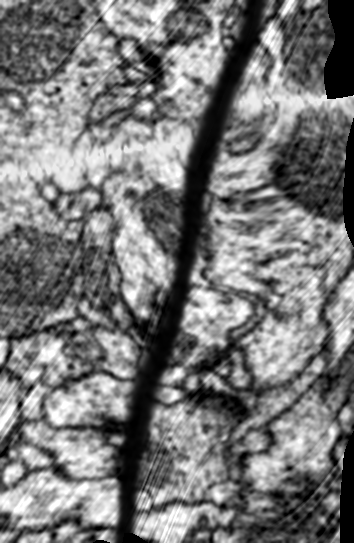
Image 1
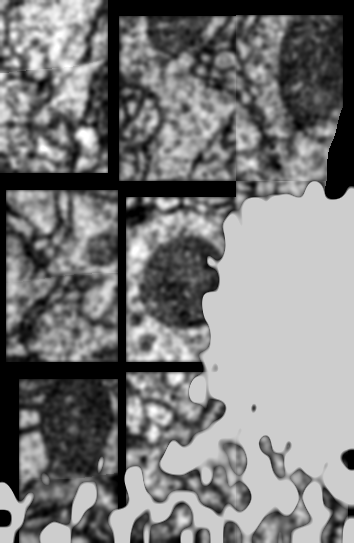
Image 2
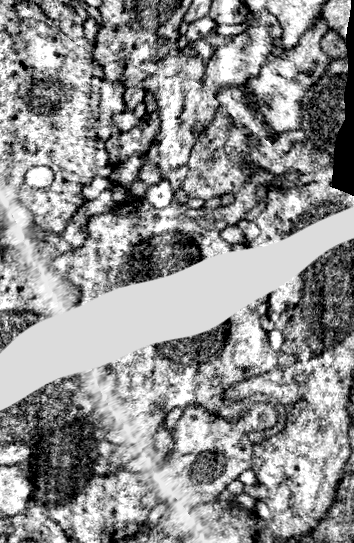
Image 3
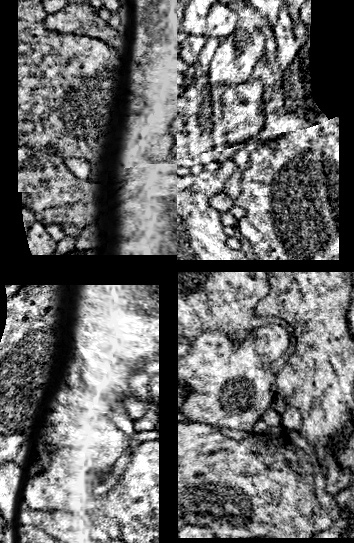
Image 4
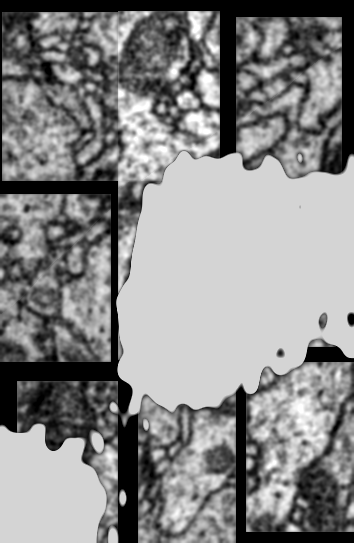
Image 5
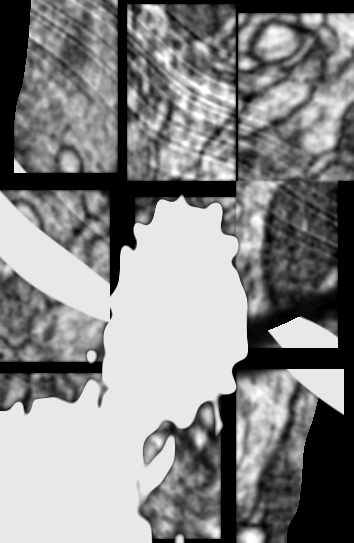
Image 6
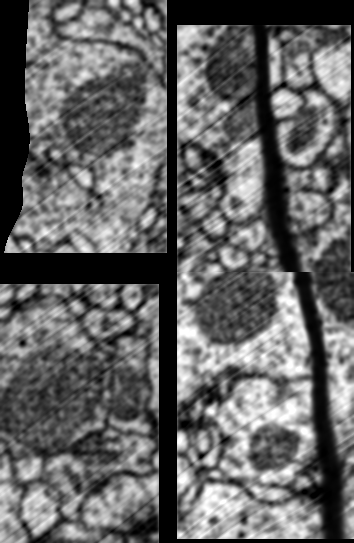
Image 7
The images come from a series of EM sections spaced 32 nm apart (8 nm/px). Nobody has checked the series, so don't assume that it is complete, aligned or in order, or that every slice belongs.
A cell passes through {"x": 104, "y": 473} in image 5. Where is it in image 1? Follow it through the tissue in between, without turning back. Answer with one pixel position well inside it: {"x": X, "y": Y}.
{"x": 108, "y": 403}

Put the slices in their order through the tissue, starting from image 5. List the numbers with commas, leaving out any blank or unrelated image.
5, 2, 6, 3, 4, 7, 1

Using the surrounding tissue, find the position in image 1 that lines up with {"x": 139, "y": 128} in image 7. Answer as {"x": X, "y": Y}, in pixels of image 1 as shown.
{"x": 73, "y": 57}

